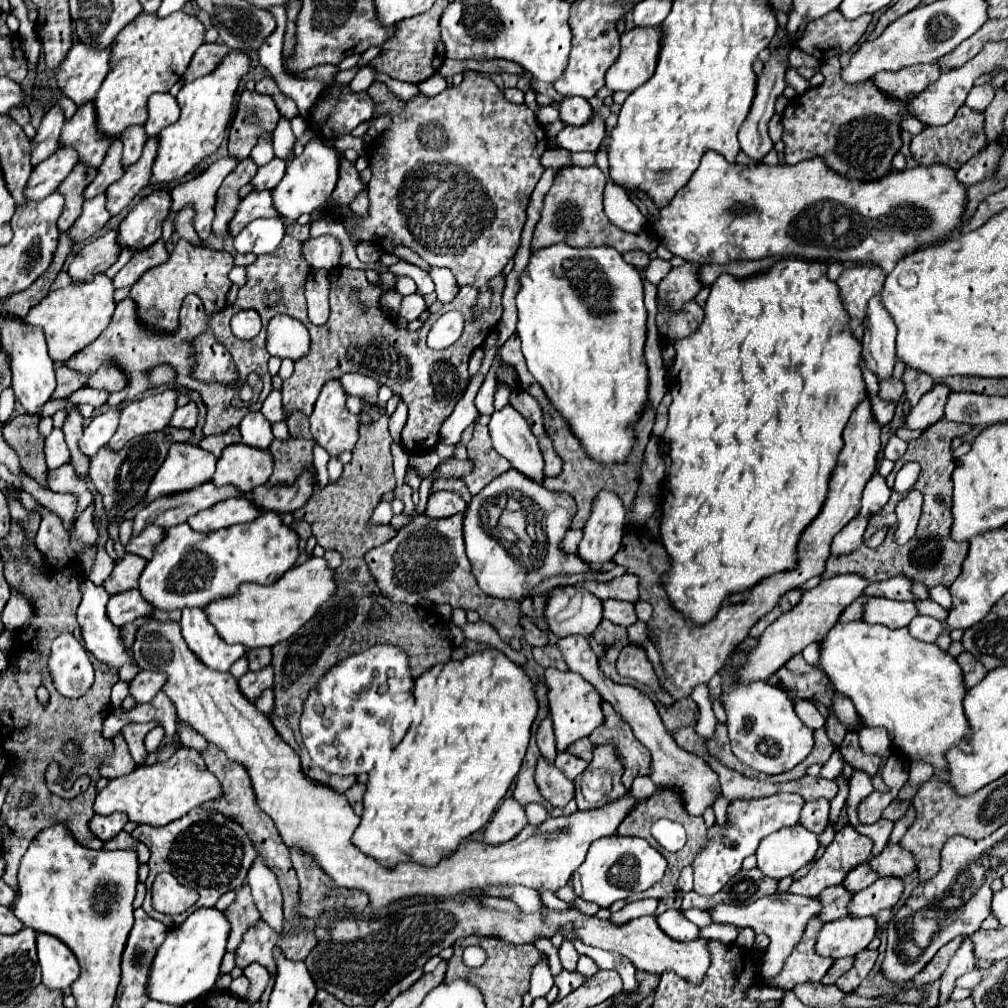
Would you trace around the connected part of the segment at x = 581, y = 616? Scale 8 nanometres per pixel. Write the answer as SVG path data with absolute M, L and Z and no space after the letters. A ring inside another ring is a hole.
M554 588L548 592L548 607L546 619L550 621L550 629L560 635L592 635L602 619L602 603L592 593L577 588ZM576 595L581 595L580 611L565 610L570 600Z

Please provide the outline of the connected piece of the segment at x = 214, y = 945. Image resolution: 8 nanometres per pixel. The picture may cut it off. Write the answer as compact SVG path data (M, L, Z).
M200 907L188 915L188 919L172 929L158 949L158 957L154 957L154 965L150 969L150 985L148 993L154 1001L164 1001L170 1005L184 1005L206 995L220 973L222 957L226 955L226 943L230 935L228 917L216 907Z

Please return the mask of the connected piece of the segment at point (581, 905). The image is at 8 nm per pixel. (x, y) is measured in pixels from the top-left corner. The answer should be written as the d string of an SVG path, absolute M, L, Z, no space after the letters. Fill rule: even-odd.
M579 897L578 899L576 899L576 901L573 901L572 903L569 903L569 904L570 904L570 907L577 908L583 914L586 914L589 916L594 916L597 913L597 911L600 909L600 907L595 903L584 901Z

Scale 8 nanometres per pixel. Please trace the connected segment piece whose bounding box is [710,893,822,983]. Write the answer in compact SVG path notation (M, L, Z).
M774 893L774 895L760 897L750 905L716 905L714 909L710 909L714 923L732 923L736 927L752 927L756 933L766 933L770 937L766 957L762 959L762 965L760 965L760 975L766 983L770 983L778 975L774 971L784 967L790 953L802 941L806 923L814 919L820 911L822 911L822 903L818 897L806 897L796 893Z

